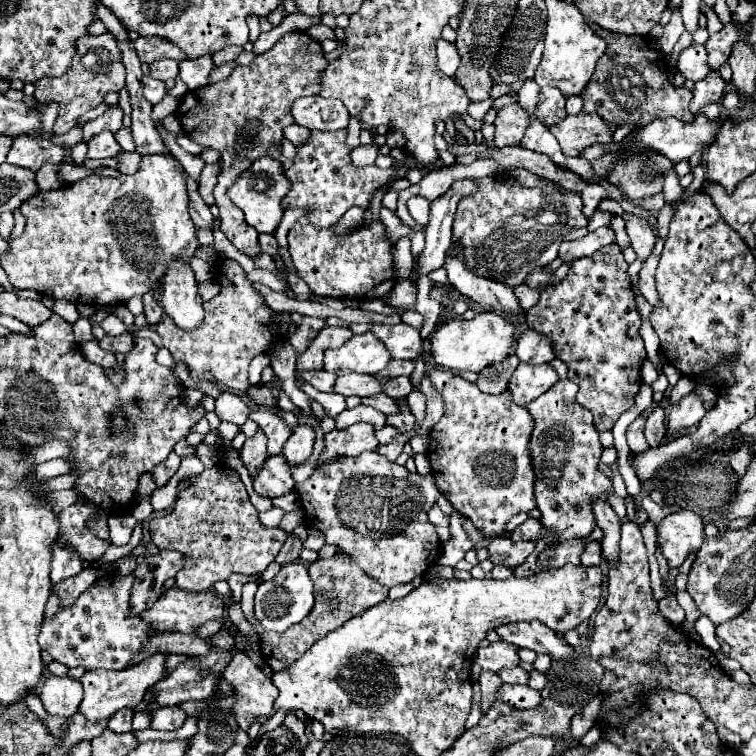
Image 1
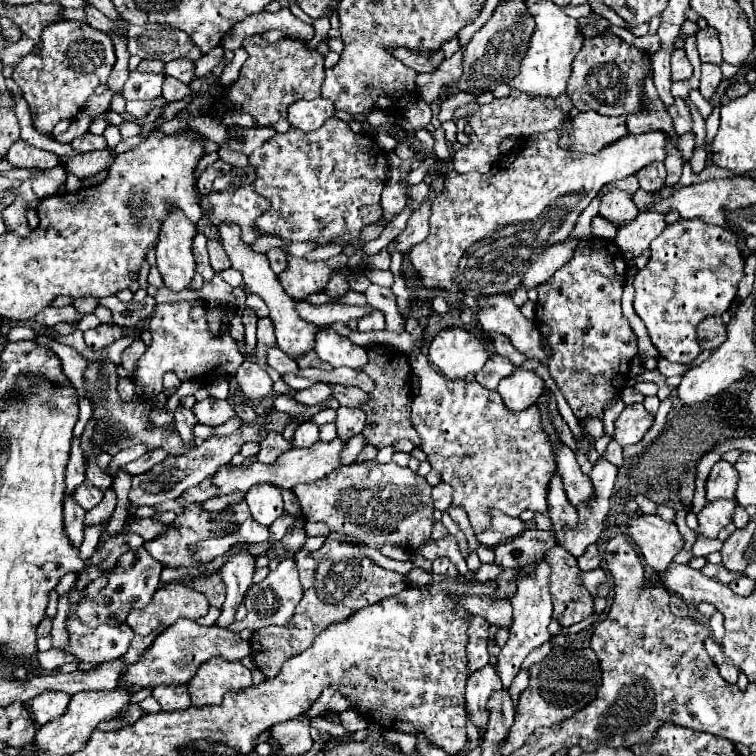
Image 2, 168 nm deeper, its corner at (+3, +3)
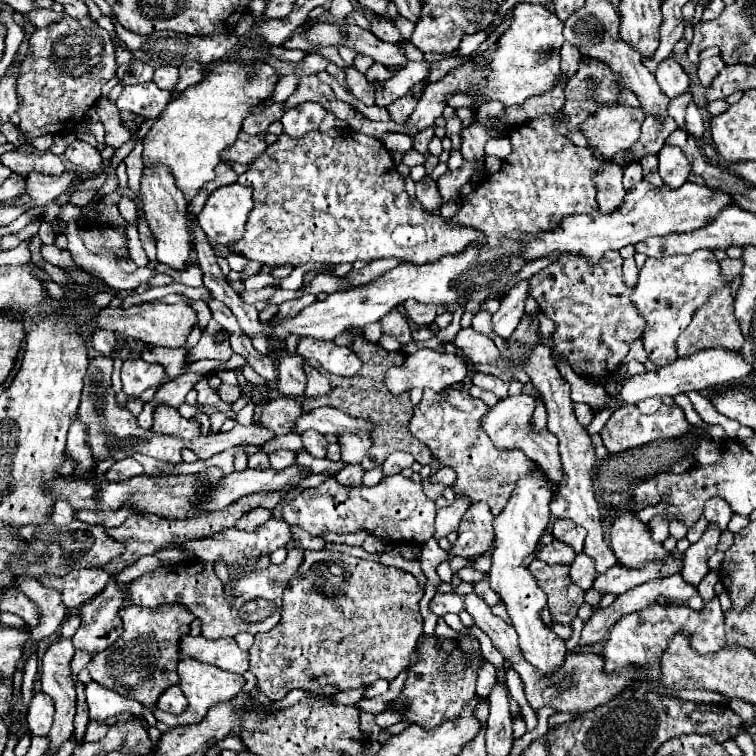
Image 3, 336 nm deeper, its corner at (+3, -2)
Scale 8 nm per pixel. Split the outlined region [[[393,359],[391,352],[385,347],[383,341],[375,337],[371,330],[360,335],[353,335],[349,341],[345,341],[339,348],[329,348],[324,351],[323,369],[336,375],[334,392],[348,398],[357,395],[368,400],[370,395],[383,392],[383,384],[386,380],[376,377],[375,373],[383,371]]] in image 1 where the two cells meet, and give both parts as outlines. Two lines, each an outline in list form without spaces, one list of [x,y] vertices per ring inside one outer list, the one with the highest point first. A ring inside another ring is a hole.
[[[371,330],[353,335],[339,348],[324,351],[323,369],[336,376],[349,373],[375,374],[383,371],[393,359],[383,341]]]
[[[349,373],[336,376],[334,392],[348,398],[357,395],[359,398],[368,400],[370,395],[383,392],[383,384],[386,380],[370,373]]]

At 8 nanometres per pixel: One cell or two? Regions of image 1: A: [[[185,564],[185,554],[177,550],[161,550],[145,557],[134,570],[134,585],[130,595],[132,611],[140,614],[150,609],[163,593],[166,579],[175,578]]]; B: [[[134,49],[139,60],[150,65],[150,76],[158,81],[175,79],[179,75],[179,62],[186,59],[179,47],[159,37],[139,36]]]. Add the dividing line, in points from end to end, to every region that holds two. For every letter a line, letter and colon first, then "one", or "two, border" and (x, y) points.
A: one
B: two, border (179, 61), (174, 58), (161, 58), (149, 64)

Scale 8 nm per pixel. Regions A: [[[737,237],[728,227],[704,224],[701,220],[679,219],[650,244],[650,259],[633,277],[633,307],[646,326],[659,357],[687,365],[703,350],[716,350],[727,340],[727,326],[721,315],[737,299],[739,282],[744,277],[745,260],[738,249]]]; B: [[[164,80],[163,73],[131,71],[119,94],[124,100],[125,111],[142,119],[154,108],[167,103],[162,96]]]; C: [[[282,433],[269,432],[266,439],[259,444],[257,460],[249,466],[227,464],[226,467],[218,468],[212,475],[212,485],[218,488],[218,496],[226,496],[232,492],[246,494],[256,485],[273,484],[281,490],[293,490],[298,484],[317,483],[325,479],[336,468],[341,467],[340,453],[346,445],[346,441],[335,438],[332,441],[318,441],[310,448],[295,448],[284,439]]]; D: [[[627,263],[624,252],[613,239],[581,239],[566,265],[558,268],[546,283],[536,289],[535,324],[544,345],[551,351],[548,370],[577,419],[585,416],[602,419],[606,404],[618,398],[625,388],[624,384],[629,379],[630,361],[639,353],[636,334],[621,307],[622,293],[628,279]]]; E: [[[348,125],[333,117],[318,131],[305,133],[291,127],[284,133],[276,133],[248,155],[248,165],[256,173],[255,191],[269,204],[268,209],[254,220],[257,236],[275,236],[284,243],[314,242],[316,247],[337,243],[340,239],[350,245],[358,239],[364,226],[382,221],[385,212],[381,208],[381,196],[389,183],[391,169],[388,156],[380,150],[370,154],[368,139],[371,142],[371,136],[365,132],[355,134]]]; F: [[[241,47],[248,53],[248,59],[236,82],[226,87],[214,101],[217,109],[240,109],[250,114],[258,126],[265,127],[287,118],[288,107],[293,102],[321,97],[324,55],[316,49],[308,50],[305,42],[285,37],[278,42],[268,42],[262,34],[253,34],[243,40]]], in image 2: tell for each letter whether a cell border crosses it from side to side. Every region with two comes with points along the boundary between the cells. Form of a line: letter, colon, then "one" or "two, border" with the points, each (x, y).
A: two, border (720, 316), (707, 315), (696, 326), (695, 336), (702, 350)
B: two, border (161, 95), (146, 100), (127, 99), (124, 101)
C: two, border (293, 447), (281, 453), (269, 463), (257, 460)
D: one
E: one
F: one

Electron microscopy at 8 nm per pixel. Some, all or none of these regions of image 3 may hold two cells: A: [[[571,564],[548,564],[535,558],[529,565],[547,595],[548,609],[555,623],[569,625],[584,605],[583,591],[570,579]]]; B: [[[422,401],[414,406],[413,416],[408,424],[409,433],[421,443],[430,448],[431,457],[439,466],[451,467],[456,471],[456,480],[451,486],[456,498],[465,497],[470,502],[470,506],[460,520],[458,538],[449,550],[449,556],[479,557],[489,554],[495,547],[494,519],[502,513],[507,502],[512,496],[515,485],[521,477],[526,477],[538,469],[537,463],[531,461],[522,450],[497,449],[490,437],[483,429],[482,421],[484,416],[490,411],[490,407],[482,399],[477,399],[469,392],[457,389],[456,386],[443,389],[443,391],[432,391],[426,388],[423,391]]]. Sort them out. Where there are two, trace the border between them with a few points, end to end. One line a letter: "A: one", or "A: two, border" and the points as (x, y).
A: one
B: two, border (470, 504), (484, 501), (494, 516)

